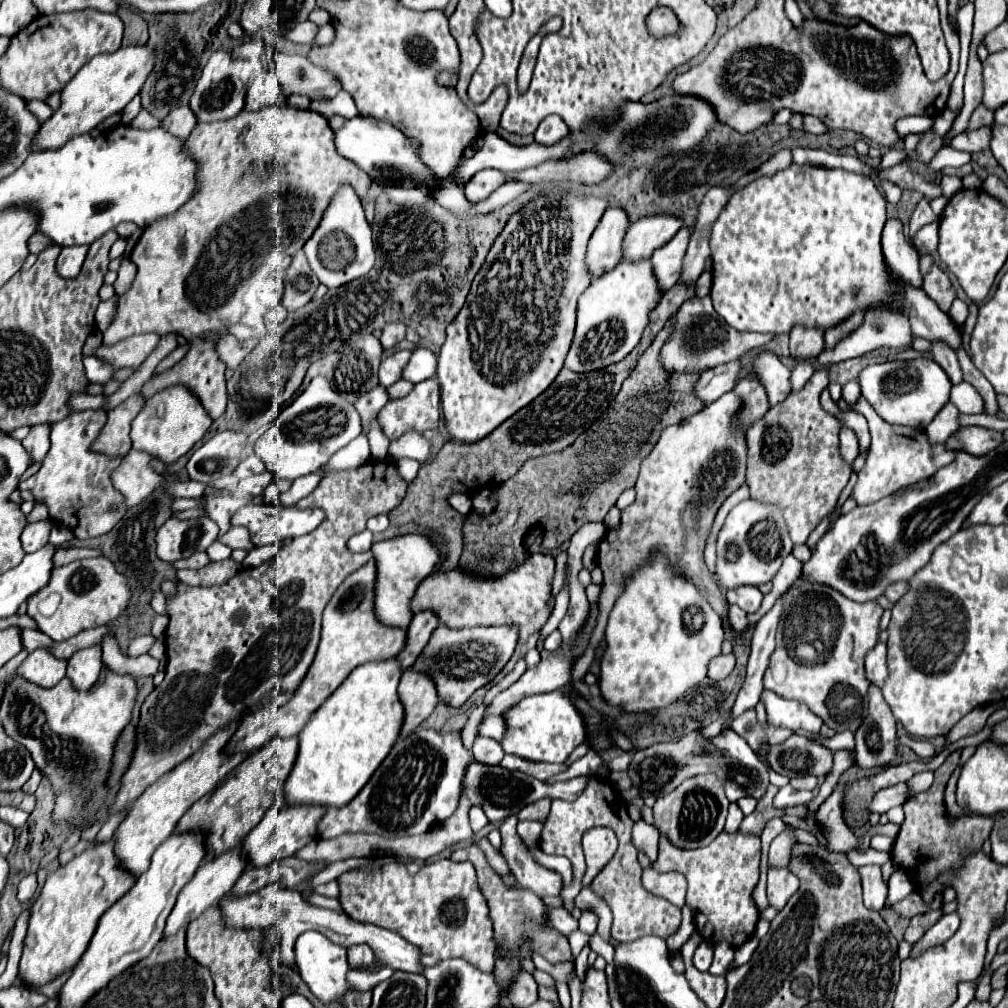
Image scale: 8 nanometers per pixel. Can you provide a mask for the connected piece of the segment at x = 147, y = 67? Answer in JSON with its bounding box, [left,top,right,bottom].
[31,45,153,151]

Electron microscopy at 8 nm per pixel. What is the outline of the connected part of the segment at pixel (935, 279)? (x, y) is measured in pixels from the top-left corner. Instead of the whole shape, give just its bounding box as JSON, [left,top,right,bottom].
[921,255,957,311]

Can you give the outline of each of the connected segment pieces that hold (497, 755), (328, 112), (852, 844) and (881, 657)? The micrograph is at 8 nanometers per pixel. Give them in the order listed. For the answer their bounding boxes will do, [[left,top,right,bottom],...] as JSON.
[[473,737,505,765],[311,91,357,119],[817,783,859,851],[865,643,887,687]]

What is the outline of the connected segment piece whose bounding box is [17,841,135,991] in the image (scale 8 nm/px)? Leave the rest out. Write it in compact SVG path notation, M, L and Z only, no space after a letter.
M111 841L85 849L73 861L51 873L31 907L29 929L23 941L23 955L17 973L19 981L33 991L71 971L85 953L99 917L119 901L133 883L135 877L117 867Z

